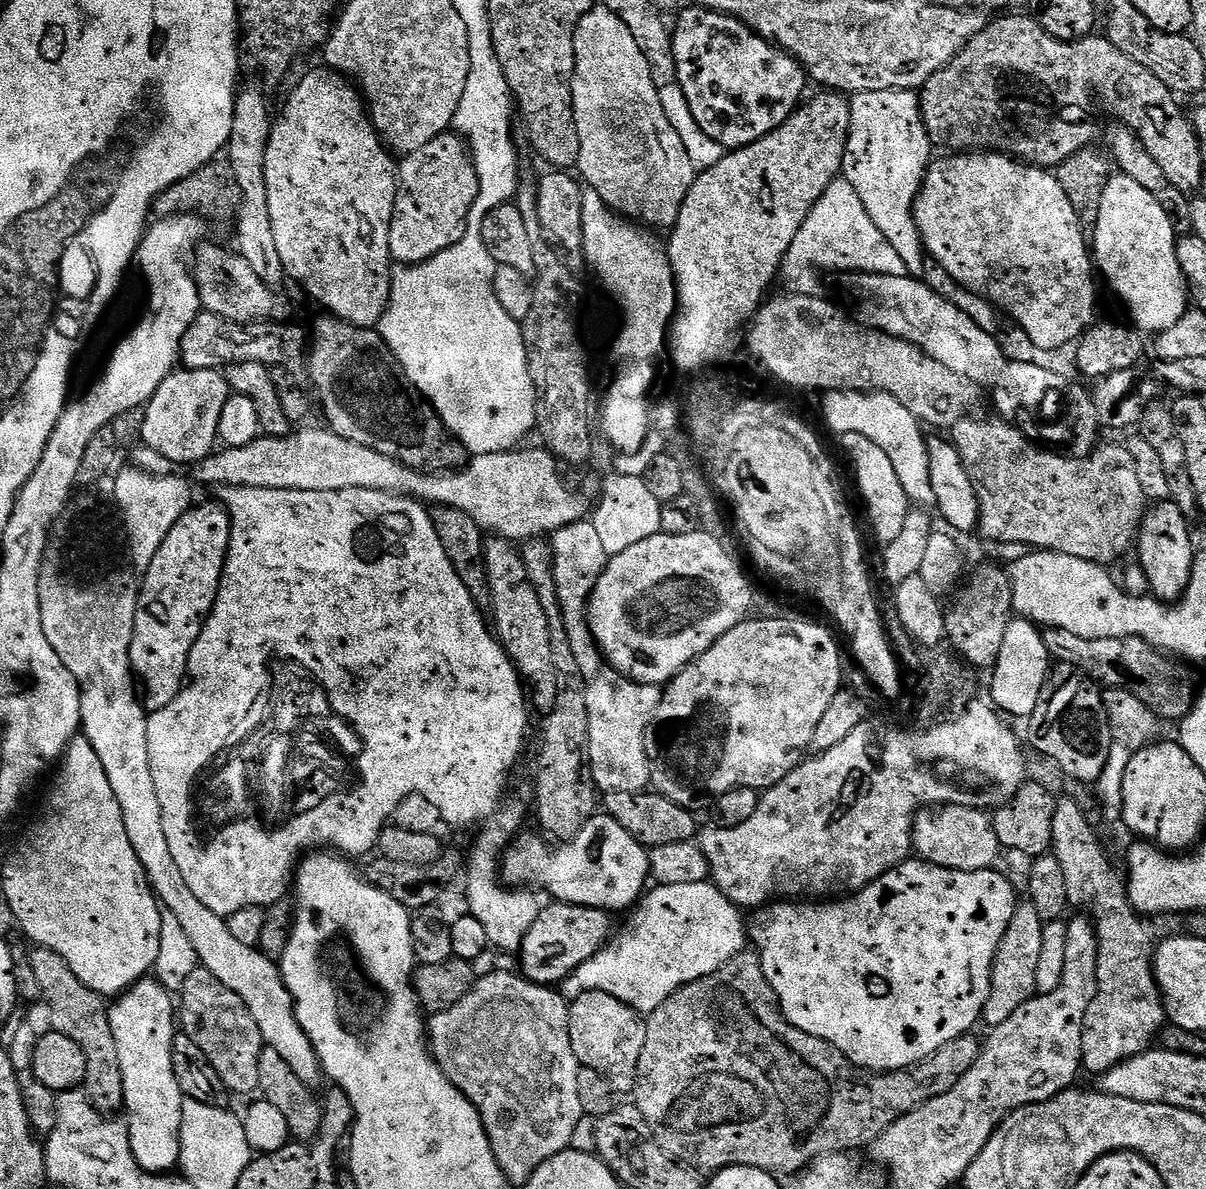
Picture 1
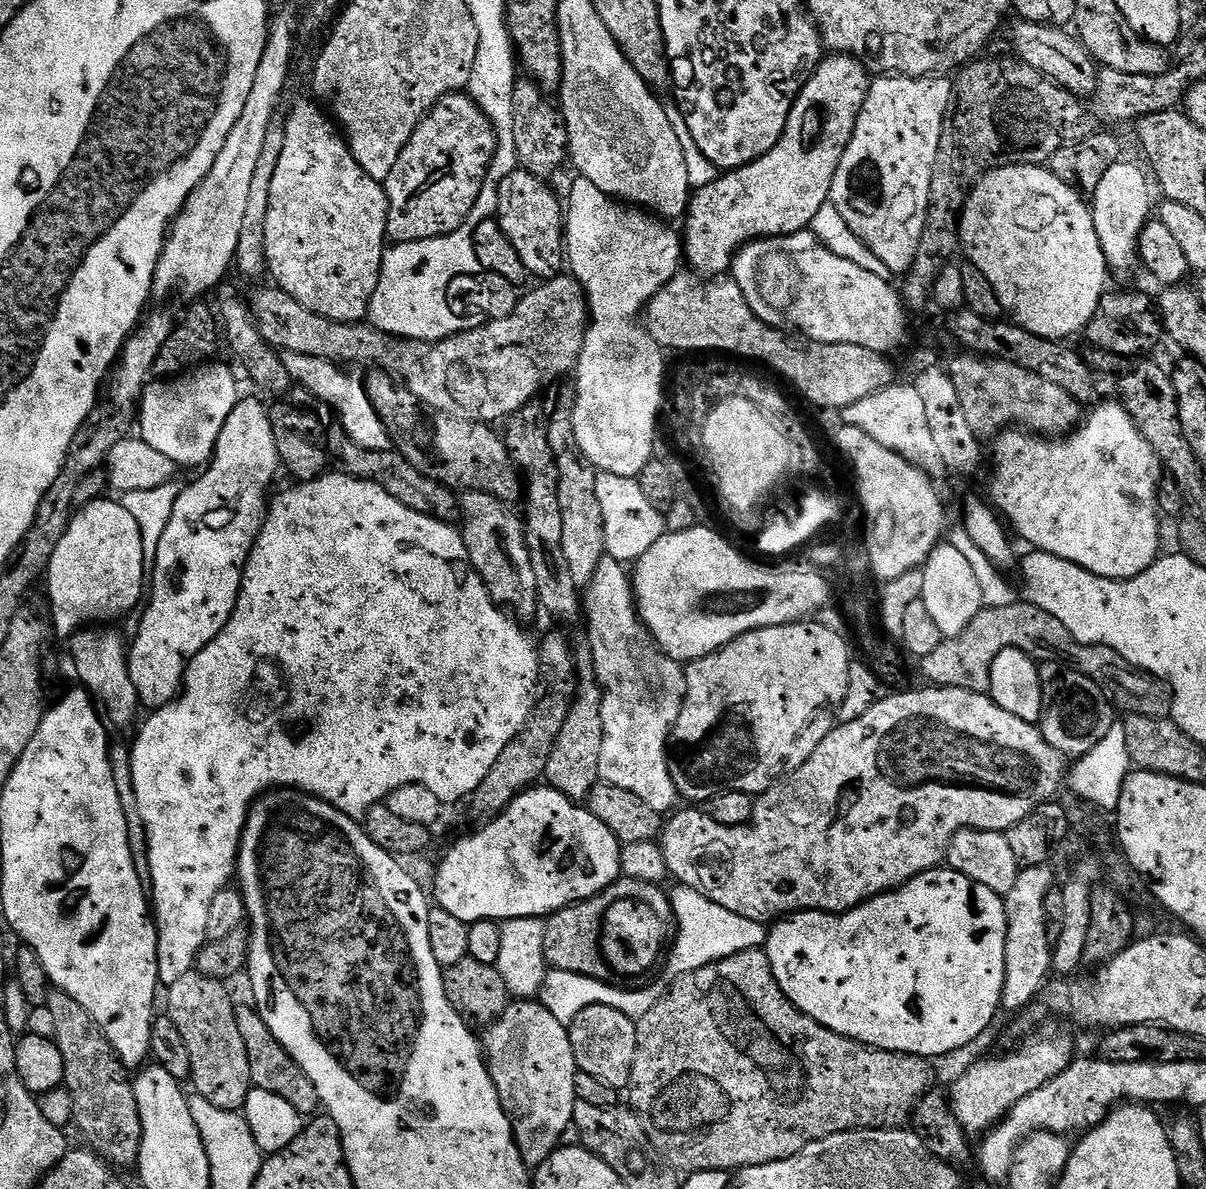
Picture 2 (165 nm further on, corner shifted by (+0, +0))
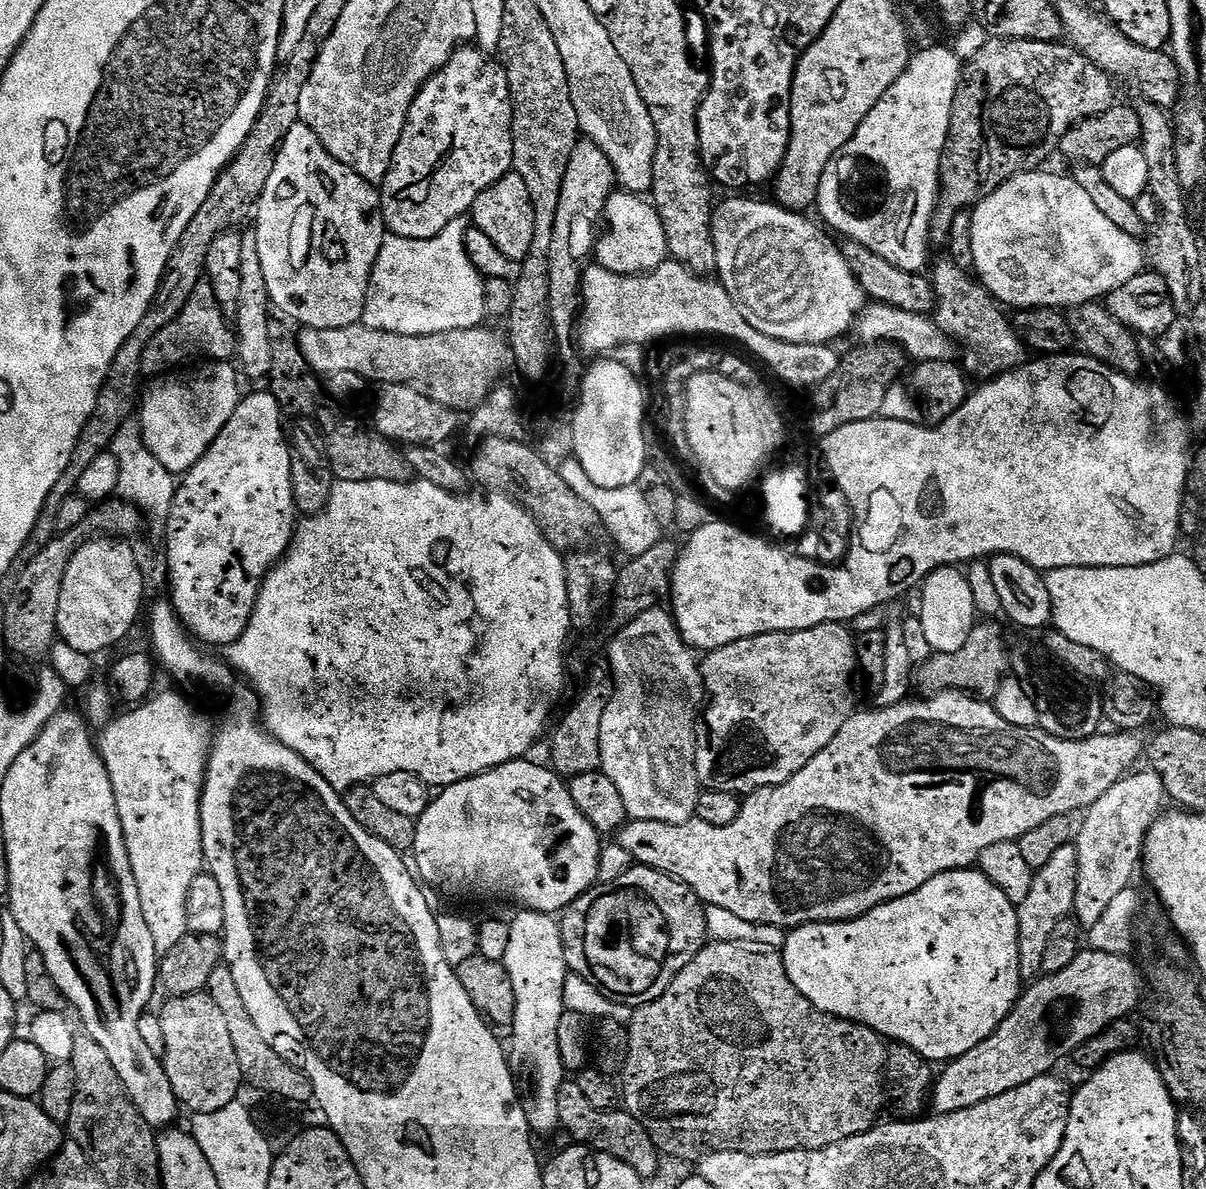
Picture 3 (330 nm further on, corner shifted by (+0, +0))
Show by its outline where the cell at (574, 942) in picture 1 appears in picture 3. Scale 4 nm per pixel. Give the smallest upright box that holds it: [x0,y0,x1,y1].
[558,866,709,1010]

